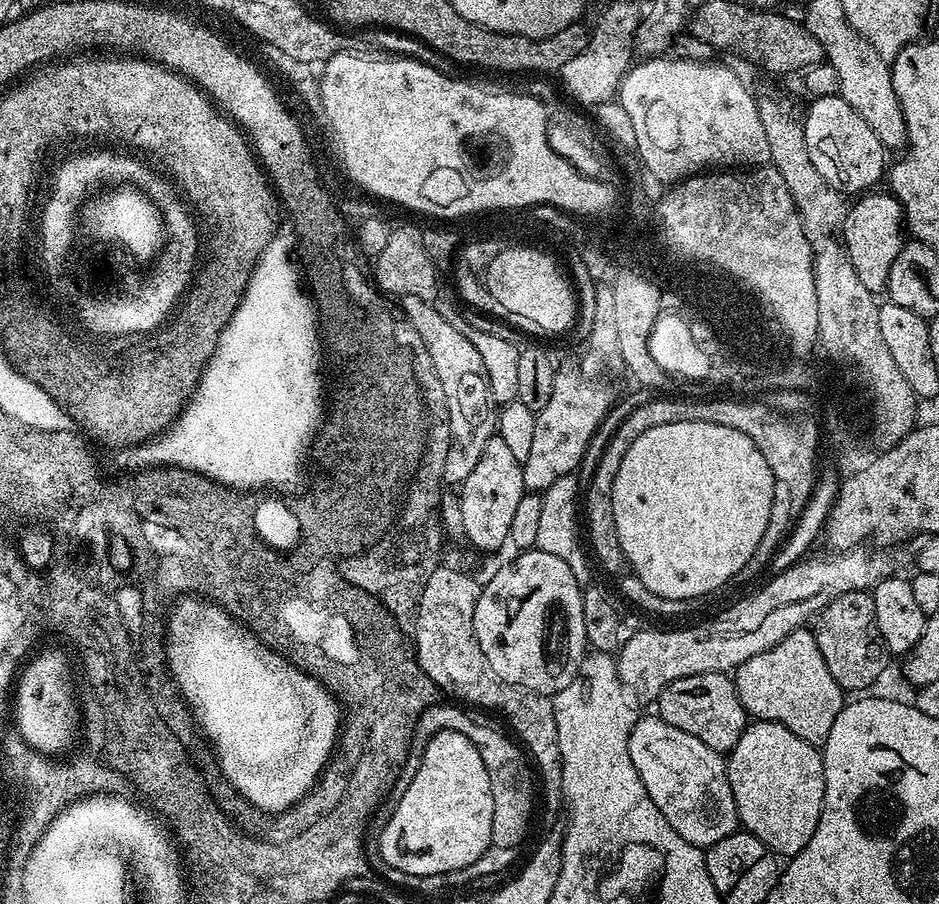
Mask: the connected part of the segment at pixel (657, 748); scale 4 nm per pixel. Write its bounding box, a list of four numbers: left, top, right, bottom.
[628,714,740,850]

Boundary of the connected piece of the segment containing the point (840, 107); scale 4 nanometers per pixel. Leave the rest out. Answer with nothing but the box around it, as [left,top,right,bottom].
[802,94,886,194]

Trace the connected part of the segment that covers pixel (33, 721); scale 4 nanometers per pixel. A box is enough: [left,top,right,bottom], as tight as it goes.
[14,652,78,758]

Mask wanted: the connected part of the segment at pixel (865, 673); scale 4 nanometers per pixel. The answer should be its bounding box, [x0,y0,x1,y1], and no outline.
[814,591,886,690]

